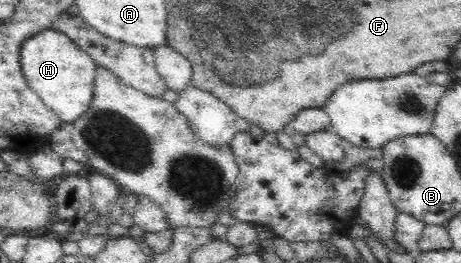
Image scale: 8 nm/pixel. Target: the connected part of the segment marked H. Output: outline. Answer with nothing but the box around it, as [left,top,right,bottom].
[20,29,97,125]

